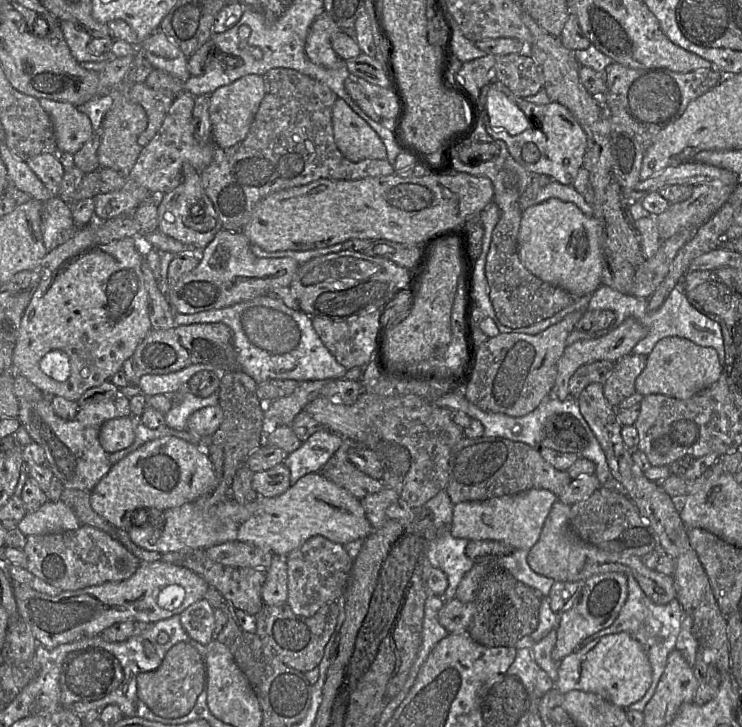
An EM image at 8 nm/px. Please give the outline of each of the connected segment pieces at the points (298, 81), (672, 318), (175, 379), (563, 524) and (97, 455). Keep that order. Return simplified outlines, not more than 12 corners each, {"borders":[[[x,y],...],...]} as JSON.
{"borders":[[[262,77],[246,137],[216,147],[201,186],[222,229],[321,178],[395,173],[336,146],[326,84]],[[681,285],[639,322],[647,335],[632,354],[648,356],[677,336],[715,349],[725,372],[720,324],[689,302]],[[193,364],[182,370],[143,375],[142,394],[172,394],[186,387],[201,371],[215,371],[208,364]],[[557,500],[527,563],[555,582],[631,575],[646,596],[676,599],[672,576],[601,550],[571,529]],[[118,395],[55,414],[50,397],[17,419],[64,488],[92,491],[112,467],[102,425],[130,416]]]}

